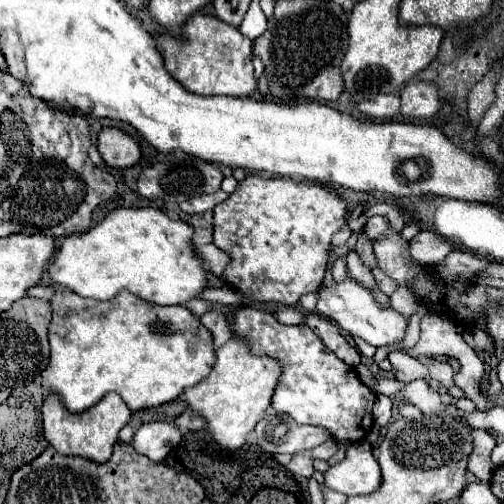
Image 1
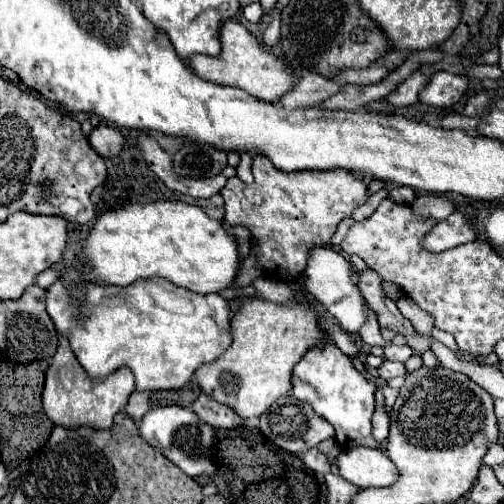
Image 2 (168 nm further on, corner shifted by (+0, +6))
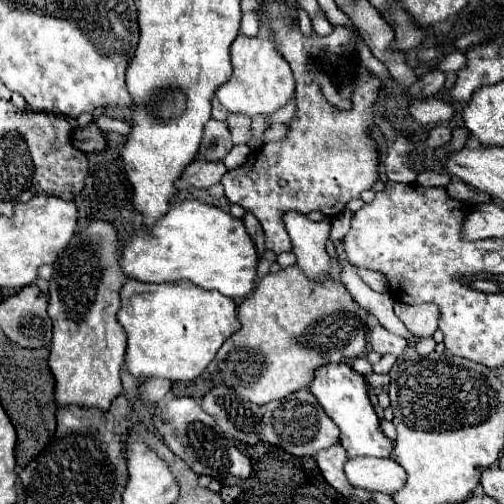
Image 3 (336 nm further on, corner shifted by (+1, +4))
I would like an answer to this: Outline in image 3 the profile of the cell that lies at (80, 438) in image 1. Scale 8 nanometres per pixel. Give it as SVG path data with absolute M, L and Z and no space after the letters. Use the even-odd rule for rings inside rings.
M94 221L70 239L66 249L60 251L58 261L54 263L54 275L50 279L48 293L48 315L54 323L54 339L48 365L56 381L54 399L60 407L80 405L108 411L110 403L124 393L120 373L126 363L126 335L116 321L116 313L120 309L118 291L126 281L126 275L120 269L118 255L118 233L114 225L110 225L108 221Z

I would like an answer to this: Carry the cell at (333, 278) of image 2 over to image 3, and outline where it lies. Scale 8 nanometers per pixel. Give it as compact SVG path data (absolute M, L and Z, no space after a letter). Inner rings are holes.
M292 211L284 217L284 223L294 245L298 267L304 271L304 275L316 283L324 283L326 279L330 279L330 255L326 251L330 233L328 219L316 223L306 215Z

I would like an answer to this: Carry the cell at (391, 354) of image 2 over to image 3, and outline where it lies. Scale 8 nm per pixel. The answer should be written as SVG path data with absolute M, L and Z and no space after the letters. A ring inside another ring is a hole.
M376 325L372 331L370 331L370 349L380 353L380 355L386 355L386 353L392 353L396 357L404 355L406 353L406 339L398 337L398 335L392 335L390 331L386 331L382 325Z

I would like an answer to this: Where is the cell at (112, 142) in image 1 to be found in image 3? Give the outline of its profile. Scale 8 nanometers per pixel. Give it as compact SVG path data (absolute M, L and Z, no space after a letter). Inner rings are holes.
M90 123L74 131L74 147L78 147L84 153L102 153L108 147L108 143L98 125Z

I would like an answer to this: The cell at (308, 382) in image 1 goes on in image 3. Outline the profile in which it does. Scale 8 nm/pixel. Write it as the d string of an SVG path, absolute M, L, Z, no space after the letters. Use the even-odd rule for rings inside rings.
M328 363L314 371L314 379L308 385L310 393L318 399L326 415L340 429L340 443L346 449L348 457L372 455L372 457L388 457L392 453L392 441L380 431L376 411L368 397L368 385L360 373L356 373L346 363Z

